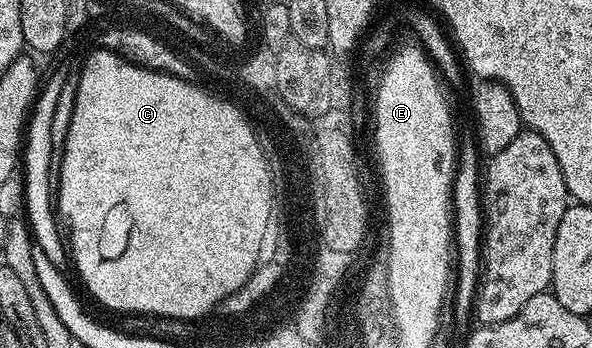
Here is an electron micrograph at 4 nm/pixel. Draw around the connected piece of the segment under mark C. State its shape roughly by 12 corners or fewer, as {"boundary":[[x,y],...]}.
{"boundary":[[98,48],[55,187],[112,312],[194,320],[274,217],[254,123]]}

